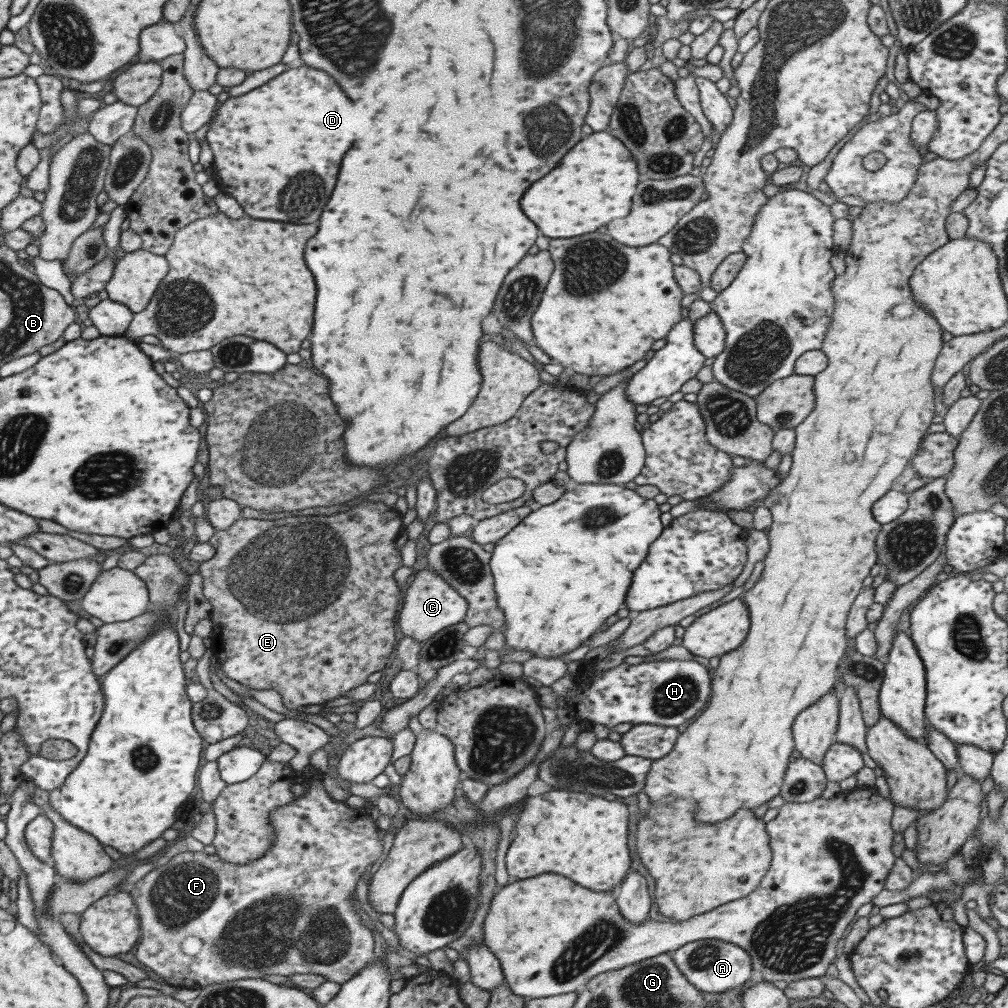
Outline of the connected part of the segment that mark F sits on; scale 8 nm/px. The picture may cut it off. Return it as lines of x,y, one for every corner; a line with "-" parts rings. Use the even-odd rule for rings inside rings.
313,768
304,776
299,775
299,782
307,784
305,795
294,797
291,802
278,806
270,812
268,823
274,830
274,842
270,850
263,856
248,862
247,864
231,864
221,860
216,854
207,855
203,851
191,852
184,851
172,856
171,859
161,866
145,873
133,883
133,888
128,895
132,898
136,906
139,919
139,932
137,948
135,948
135,958
147,968
151,968
162,982
176,988
203,988
209,984
219,984
233,980
261,979
265,975
293,976
293,974
313,974
325,978
325,981
332,981
340,986
347,983
349,978
359,975
359,972
374,960
373,948
375,940
371,931
360,923
356,910
352,908
352,900
355,899
354,888
357,879
365,873
367,866
375,862
381,854
382,841
378,841
376,829
363,810
357,811
349,807
344,802
331,799
322,782
318,781
320,776

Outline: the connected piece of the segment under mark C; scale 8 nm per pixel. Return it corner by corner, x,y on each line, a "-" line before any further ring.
424,569
415,574
413,581
402,588
402,598
397,615
397,630
403,637
419,643
431,638
433,634
461,622
466,615
467,603
433,571

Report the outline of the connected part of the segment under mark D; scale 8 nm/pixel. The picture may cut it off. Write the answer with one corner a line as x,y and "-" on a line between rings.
291,66
285,68
279,76
271,78
266,84
249,90
245,94
237,97
229,97
219,107
215,108
217,112
211,120
211,125
205,133
206,142
213,154
212,168
217,187
227,196
232,196
243,209
244,215
249,218
257,218
259,220
285,220
289,224
309,224
317,223
317,218
331,194
331,188
335,184
335,172
339,170
339,160
343,158
343,154
349,150
353,138
355,138
355,120
353,120
353,104
349,98
345,98
345,94
337,88
337,84
319,70
307,68
307,66
299,66
295,70
291,70

